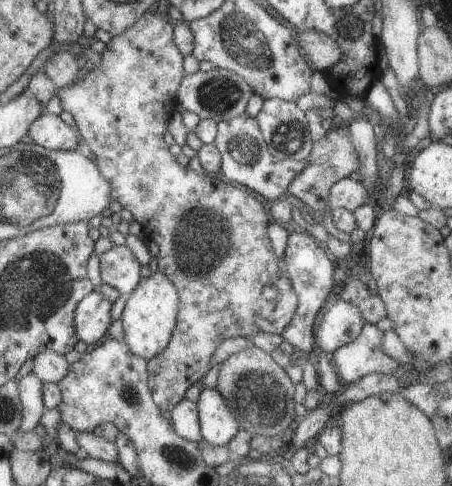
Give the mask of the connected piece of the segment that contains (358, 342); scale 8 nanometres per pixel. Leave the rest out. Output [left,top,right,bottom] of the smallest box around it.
[328,323,401,386]

